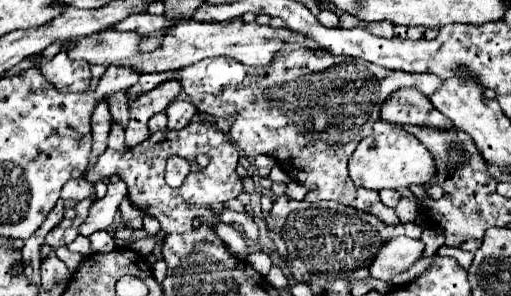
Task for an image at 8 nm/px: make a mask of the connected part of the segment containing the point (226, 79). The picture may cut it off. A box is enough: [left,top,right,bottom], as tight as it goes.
[128,44,442,224]

